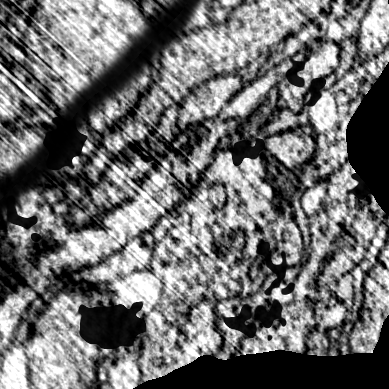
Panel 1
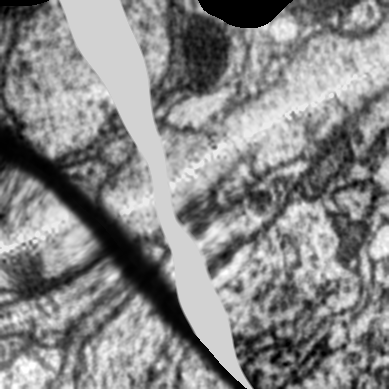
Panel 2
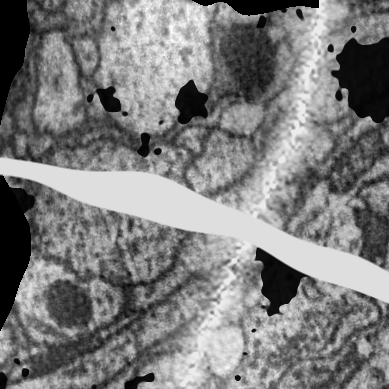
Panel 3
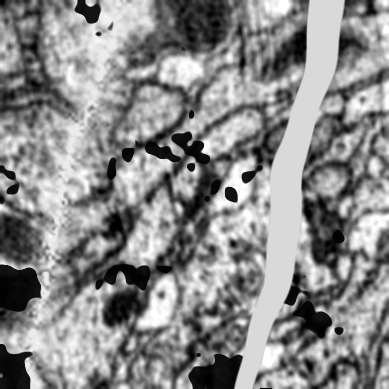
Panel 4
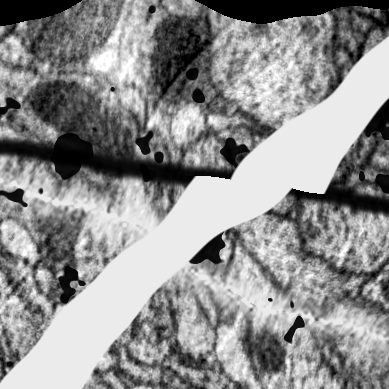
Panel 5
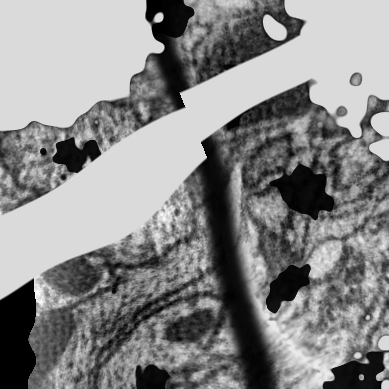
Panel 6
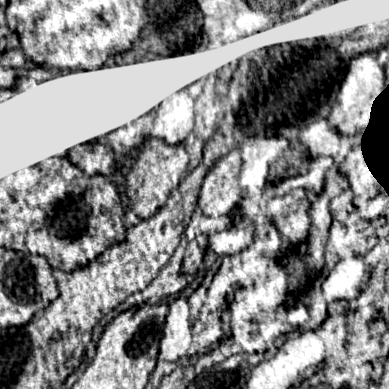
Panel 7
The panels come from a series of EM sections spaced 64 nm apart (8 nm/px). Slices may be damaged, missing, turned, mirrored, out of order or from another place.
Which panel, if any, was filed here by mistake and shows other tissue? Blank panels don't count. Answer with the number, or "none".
none

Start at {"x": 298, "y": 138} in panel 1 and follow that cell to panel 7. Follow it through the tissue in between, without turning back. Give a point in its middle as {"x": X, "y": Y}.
{"x": 290, "y": 216}

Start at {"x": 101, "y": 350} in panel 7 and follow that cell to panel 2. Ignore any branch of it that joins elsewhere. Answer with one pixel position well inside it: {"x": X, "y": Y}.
{"x": 118, "y": 358}

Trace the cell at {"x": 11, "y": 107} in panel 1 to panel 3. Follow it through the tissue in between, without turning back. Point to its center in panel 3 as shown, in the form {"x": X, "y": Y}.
{"x": 59, "y": 103}

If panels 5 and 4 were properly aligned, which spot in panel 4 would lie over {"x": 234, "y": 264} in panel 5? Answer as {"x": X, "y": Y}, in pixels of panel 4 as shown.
{"x": 165, "y": 204}

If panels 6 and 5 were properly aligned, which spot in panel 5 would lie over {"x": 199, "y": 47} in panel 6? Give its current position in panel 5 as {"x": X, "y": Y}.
{"x": 134, "y": 115}

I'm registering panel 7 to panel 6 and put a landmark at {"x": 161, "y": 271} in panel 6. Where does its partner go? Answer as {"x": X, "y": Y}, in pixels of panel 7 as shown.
{"x": 99, "y": 283}

